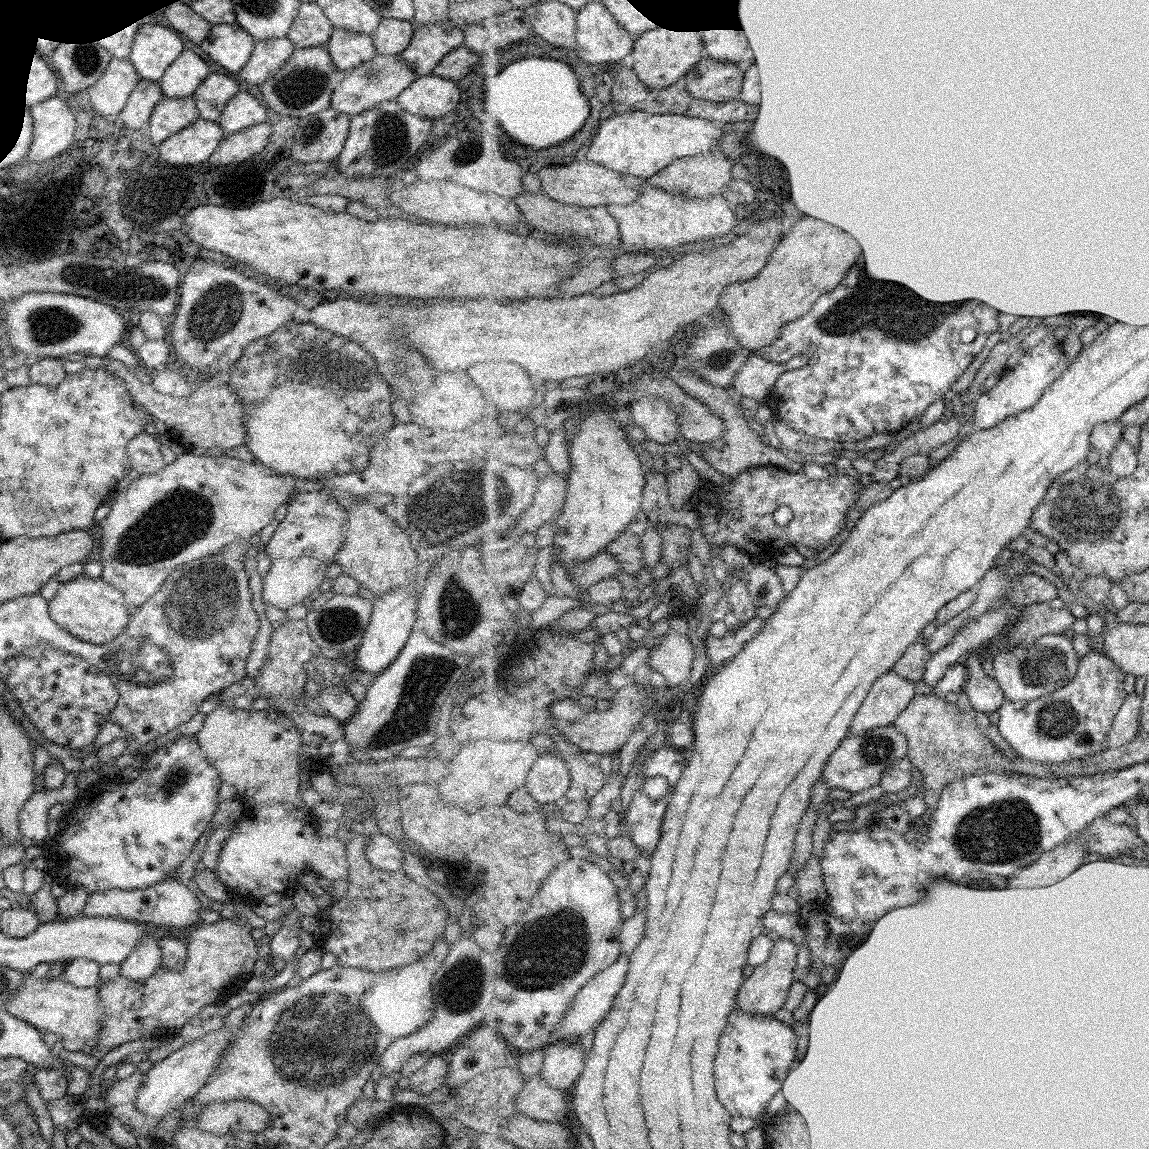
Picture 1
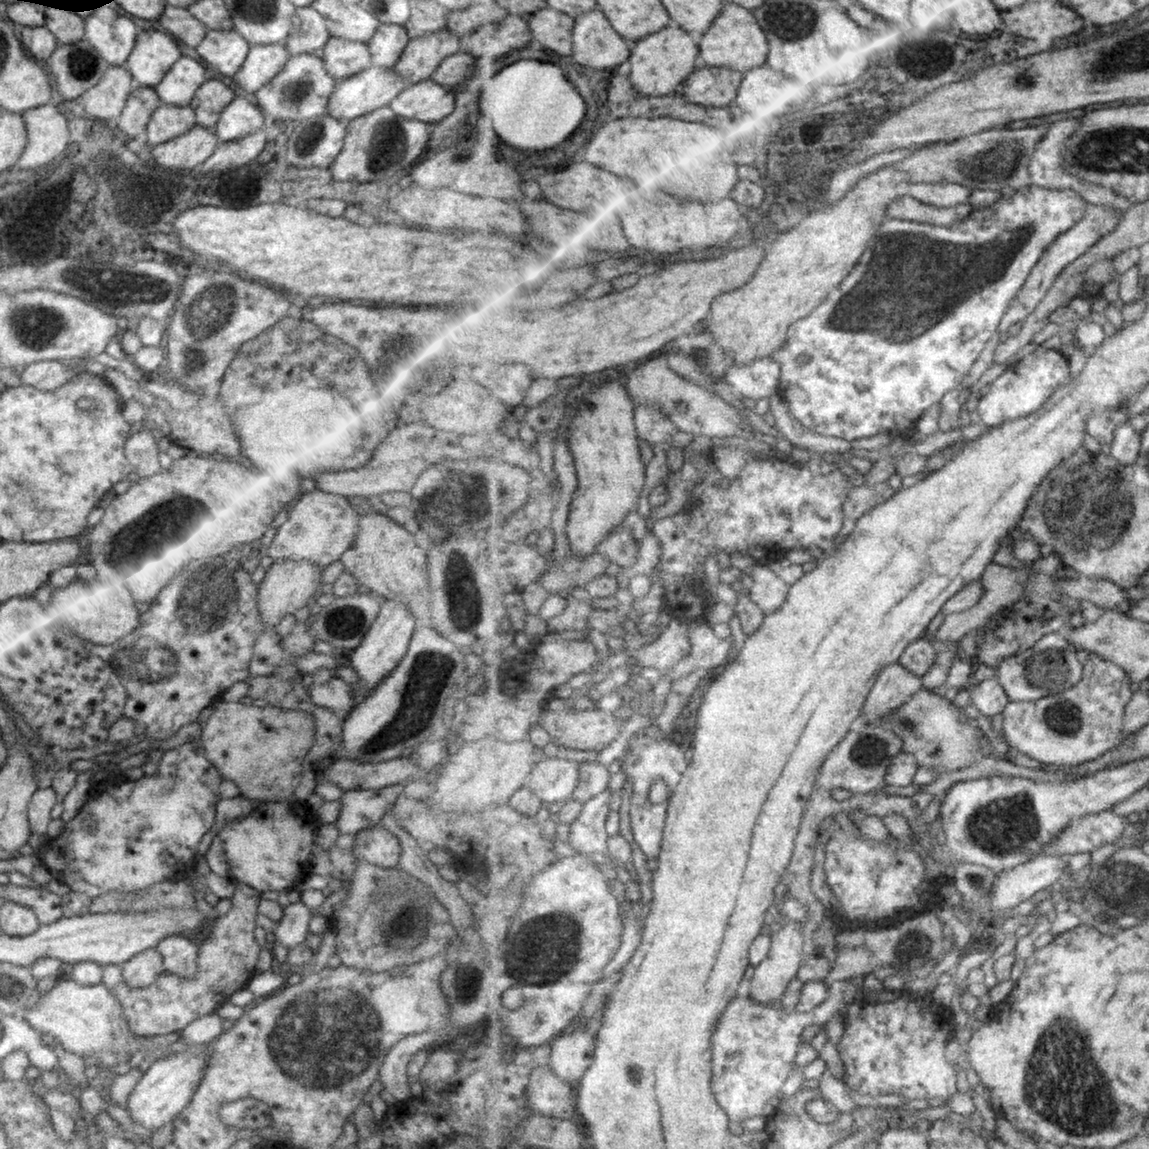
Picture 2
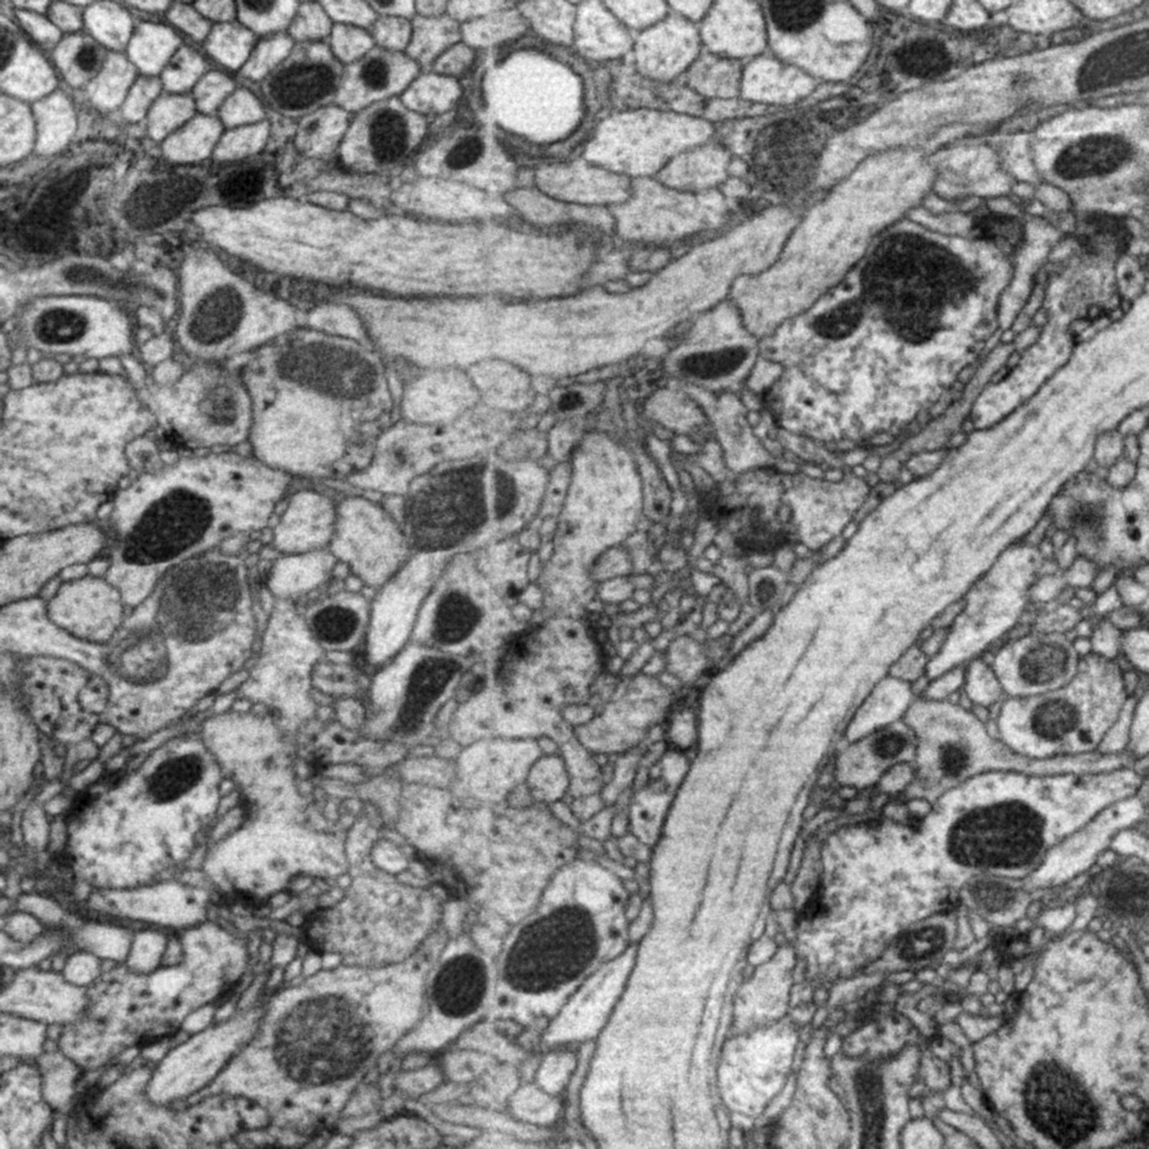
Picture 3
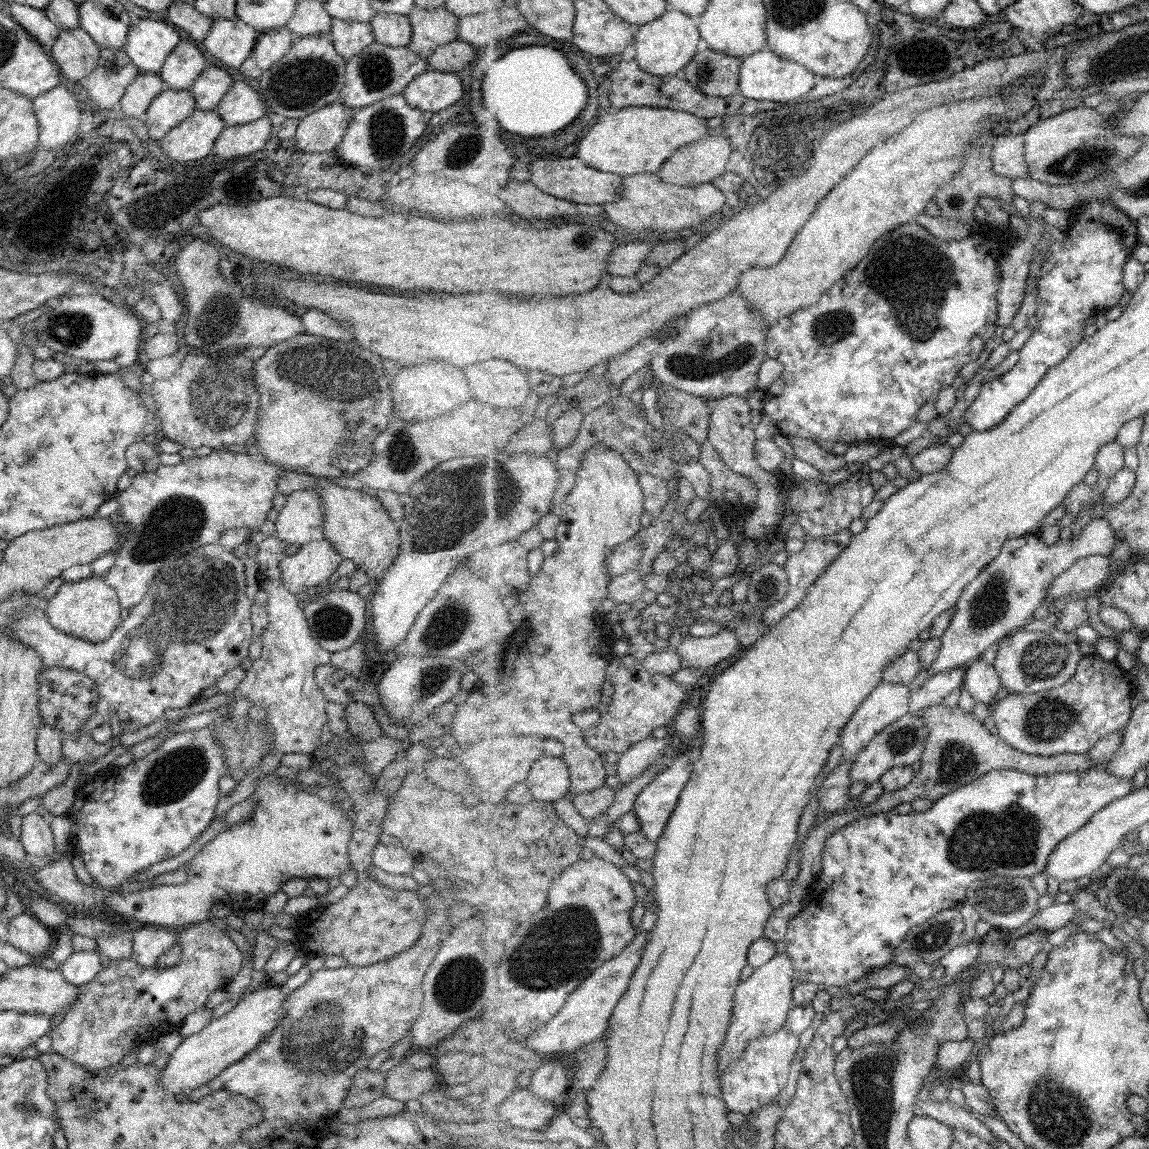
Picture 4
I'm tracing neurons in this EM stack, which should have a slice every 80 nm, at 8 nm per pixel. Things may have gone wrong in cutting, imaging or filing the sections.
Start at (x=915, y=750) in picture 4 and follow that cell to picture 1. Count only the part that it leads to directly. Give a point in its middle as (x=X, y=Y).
(x=861, y=762)

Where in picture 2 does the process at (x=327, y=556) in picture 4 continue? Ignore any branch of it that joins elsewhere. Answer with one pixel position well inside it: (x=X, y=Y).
(x=288, y=586)

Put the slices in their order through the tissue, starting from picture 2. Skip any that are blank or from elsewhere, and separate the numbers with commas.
2, 1, 3, 4

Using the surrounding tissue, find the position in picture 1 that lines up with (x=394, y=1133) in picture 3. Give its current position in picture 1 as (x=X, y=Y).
(x=394, y=1133)

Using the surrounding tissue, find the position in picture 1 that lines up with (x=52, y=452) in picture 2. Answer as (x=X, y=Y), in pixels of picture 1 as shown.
(x=56, y=450)

